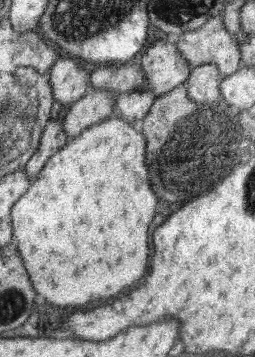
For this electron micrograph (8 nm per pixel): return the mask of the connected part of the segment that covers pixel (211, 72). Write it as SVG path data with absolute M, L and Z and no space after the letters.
M207 63L192 68L192 76L187 81L188 97L194 102L218 102L223 100L220 85L223 78L219 67Z

